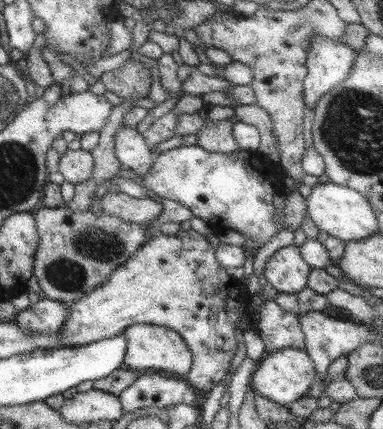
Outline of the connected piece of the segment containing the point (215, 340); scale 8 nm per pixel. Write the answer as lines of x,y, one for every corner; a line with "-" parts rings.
180,229
179,233
174,236
166,236
160,233
156,238
149,238
147,242
144,242
142,247
133,253
133,257
130,261
124,263
124,265
118,266
116,271
110,274
108,281
96,287
96,289
92,291
92,293
88,293
86,297
78,299
75,304
69,305
70,313
68,317
66,317
64,325
62,325
60,331
58,331
59,345
61,345
62,348
85,346
89,343
94,343
101,339
108,339
109,337
121,334
125,329
128,329
128,327
134,324
149,323
150,325
168,327
172,329
172,331
177,331
185,339
185,342
189,346
189,350
193,354
193,367
184,377
187,384
193,387
197,393
210,392
214,386
217,386
223,381
226,376
226,371
230,369
230,361
232,361
234,351
236,351
236,345
238,345
238,341
236,341
236,337
234,337
234,335
236,335
234,323
239,321
243,316
250,315
250,317
252,317
252,315
254,315
254,311
249,311
250,296
244,289
240,289
240,281
238,285
232,285
234,279
226,273
226,270
227,269
222,269
220,263
218,263
216,258
216,247
210,244
204,235
196,233
193,229
189,231

